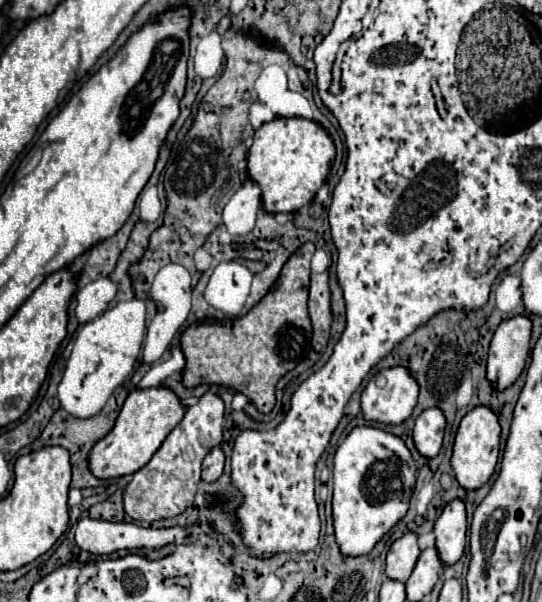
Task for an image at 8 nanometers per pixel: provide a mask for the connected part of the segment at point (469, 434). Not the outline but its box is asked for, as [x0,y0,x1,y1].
[451,406,501,490]

